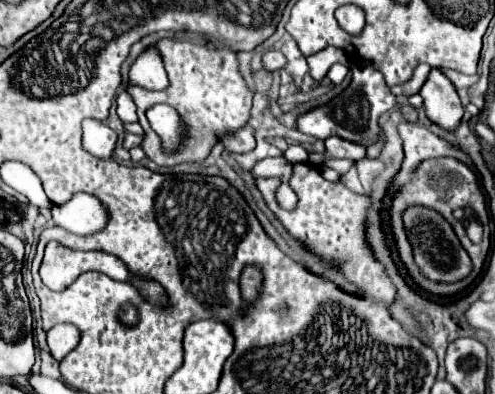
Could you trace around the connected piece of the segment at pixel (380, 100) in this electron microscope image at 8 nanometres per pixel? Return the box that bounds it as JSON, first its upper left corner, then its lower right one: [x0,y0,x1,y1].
[297,67,397,147]

